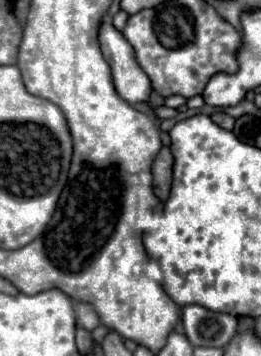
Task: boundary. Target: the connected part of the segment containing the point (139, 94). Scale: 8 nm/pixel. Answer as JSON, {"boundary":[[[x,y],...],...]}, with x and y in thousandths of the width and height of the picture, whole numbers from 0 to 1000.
{"boundary":[[[395,56],[379,67],[372,96],[395,163],[425,185],[448,264],[494,292],[563,287],[579,258],[579,230],[571,213],[548,202],[548,191],[517,180],[517,140],[502,135],[502,124],[487,124],[479,101],[418,56]]]}

